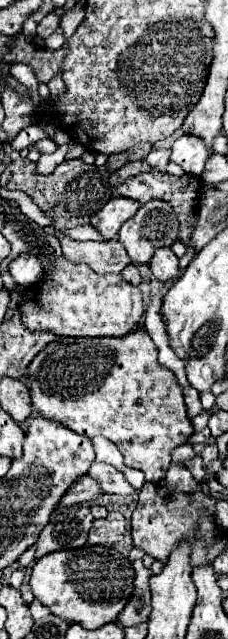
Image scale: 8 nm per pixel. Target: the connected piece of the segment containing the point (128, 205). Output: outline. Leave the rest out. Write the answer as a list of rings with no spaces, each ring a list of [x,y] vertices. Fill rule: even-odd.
[[[111,198],[97,214],[91,216],[91,226],[97,228],[103,240],[113,240],[125,220],[135,216],[139,204],[129,198]]]

